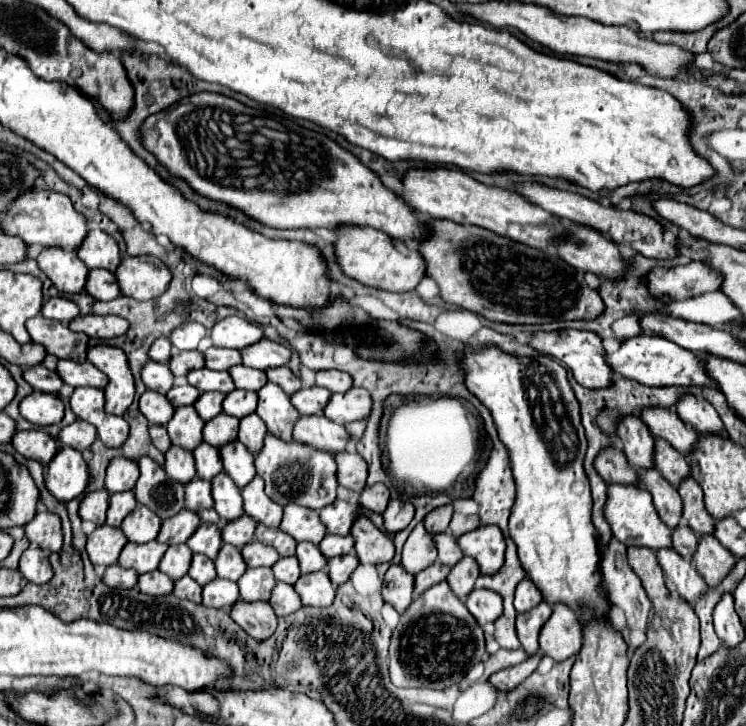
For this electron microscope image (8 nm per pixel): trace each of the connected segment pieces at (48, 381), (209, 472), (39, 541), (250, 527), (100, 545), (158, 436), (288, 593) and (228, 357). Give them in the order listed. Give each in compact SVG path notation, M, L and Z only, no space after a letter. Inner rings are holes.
M36 365L36 367L30 367L24 371L24 379L36 389L36 391L42 391L42 393L58 393L60 387L64 385L62 379L58 377L58 373L46 369L44 365Z
M200 443L198 449L194 449L194 457L196 457L196 471L198 471L200 479L212 481L222 471L220 451L214 449L212 445Z
M38 513L26 527L26 537L32 545L46 549L50 553L60 553L62 551L62 525L60 525L60 517L54 513Z
M242 515L238 521L230 521L224 527L222 539L224 539L224 543L230 543L230 545L242 549L250 541L254 541L254 529L256 529L256 521Z
M102 525L94 533L88 535L86 551L88 551L88 557L90 557L92 565L110 567L118 561L118 555L124 549L126 543L128 543L128 539L120 529Z
M158 425L150 427L150 437L152 437L152 443L154 443L162 453L166 453L166 449L170 449L170 437L168 437L168 433L166 433L166 427L158 427Z
M276 583L274 593L270 597L270 605L274 607L278 617L286 617L286 615L298 611L302 607L302 601L300 601L300 597L298 597L294 587L288 587L286 583ZM288 601L290 601L290 607L284 607Z
M212 347L204 353L206 357L206 367L214 371L228 371L230 367L242 363L242 355L238 349L218 349Z

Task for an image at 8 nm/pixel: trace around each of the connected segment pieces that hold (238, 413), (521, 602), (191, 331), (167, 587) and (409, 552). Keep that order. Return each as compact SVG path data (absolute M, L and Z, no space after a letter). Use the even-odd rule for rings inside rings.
M234 389L234 391L228 393L226 399L224 399L224 411L226 411L228 415L238 417L238 419L254 413L254 411L256 411L256 405L258 405L258 393L254 393L254 391Z
M522 579L516 587L516 599L514 599L514 607L518 613L522 611L530 611L532 607L540 605L544 601L540 589L534 585L534 581L530 579Z
M198 323L180 325L178 329L174 329L170 333L170 341L172 341L174 349L178 349L178 351L196 349L202 337L206 337L206 329L202 325L198 325Z
M150 571L140 575L138 589L146 595L170 595L174 589L174 583L170 577L166 577L162 571Z
M418 523L414 527L414 531L410 533L404 551L402 551L402 567L416 575L420 571L424 571L426 567L430 567L436 561L436 545L432 541L432 535L424 529L422 523Z

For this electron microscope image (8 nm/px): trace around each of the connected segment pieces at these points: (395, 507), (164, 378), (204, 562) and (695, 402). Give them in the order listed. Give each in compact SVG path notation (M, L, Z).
M390 499L386 511L382 513L384 517L384 529L388 533L398 533L404 527L408 527L408 523L414 517L414 505L408 501L398 501L398 499Z
M148 361L142 369L142 379L144 379L146 387L156 393L168 393L174 385L174 375L170 373L168 363Z
M194 555L188 575L200 585L206 585L208 581L214 581L218 577L214 569L214 561L210 561L206 555Z
M682 395L682 399L678 399L676 403L676 413L684 423L692 425L700 435L728 437L716 409L704 399L696 399L694 395Z

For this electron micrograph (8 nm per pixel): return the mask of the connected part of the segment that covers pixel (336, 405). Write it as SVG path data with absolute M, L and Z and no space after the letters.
M352 387L346 393L334 393L324 409L324 417L334 423L346 425L352 421L366 419L370 415L370 393L360 387Z

